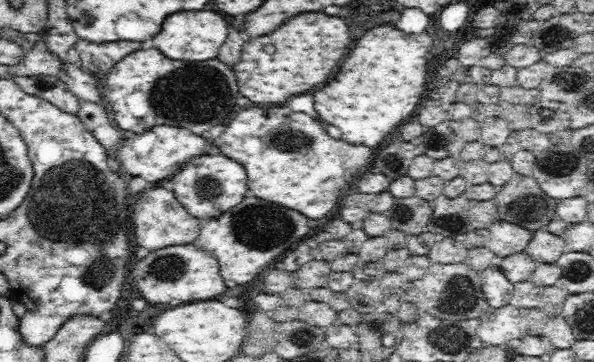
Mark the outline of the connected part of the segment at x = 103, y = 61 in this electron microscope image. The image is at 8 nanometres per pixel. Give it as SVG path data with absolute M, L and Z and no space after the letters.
M79 38L74 48L77 50L83 68L88 72L107 73L113 66L122 60L126 54L134 52L140 48L140 44L134 44L130 40L125 41L126 44L118 44L123 42L118 40L114 43L93 43L86 39Z

